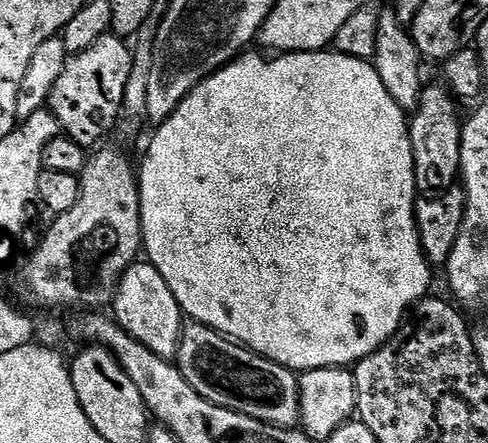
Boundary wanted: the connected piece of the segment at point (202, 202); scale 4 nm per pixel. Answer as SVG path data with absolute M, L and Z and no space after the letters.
M325 50L322 52L285 52L275 58L264 56L248 56L241 54L232 60L225 68L219 68L213 76L207 76L201 84L166 118L164 123L155 129L152 141L148 144L148 153L144 156L144 165L139 165L138 179L140 181L140 230L142 233L142 248L146 253L147 263L153 264L166 278L166 286L170 286L170 294L178 302L180 311L184 313L189 321L197 324L205 324L213 328L221 336L235 340L237 344L244 345L245 348L256 352L260 356L266 356L273 360L275 364L281 364L283 368L291 368L293 372L299 374L309 372L312 368L343 368L345 366L355 366L359 360L374 354L383 344L387 344L401 331L402 325L410 311L417 302L425 299L429 295L428 287L432 284L433 265L429 264L424 257L422 242L418 238L416 228L416 201L418 193L416 191L416 179L414 178L414 150L410 142L408 126L409 117L405 109L400 108L390 94L386 94L386 86L382 86L382 78L378 78L375 63L358 58L350 58L346 54L335 50Z

